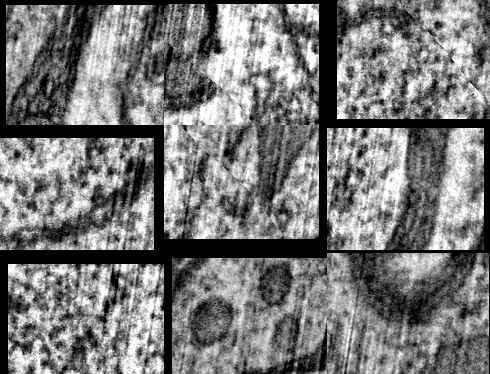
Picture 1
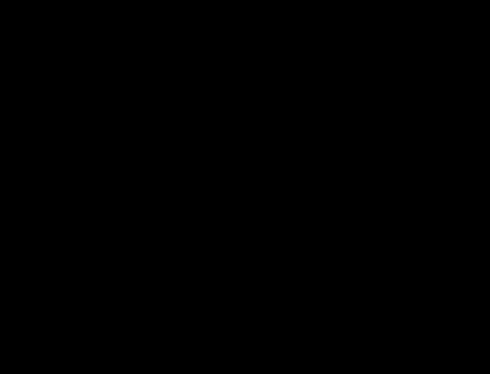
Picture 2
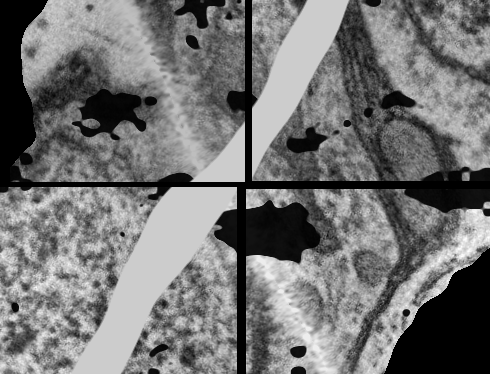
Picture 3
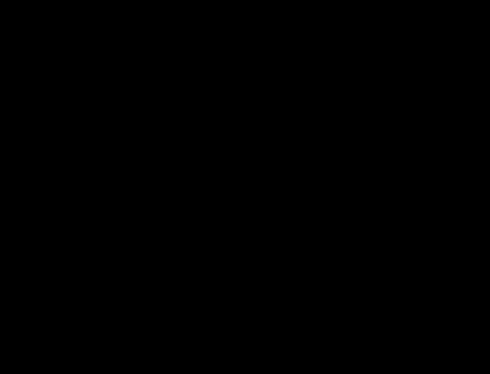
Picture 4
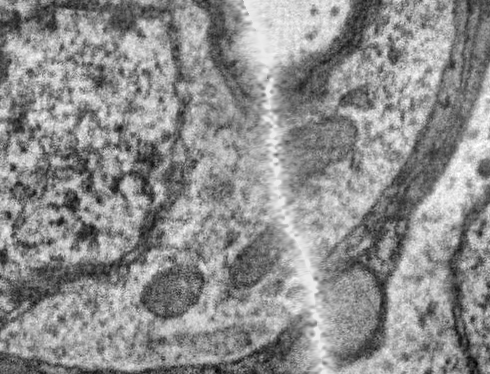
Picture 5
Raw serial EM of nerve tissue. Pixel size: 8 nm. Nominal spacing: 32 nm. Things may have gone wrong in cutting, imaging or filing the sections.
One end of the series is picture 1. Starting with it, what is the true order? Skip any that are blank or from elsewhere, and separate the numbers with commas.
1, 3, 5

